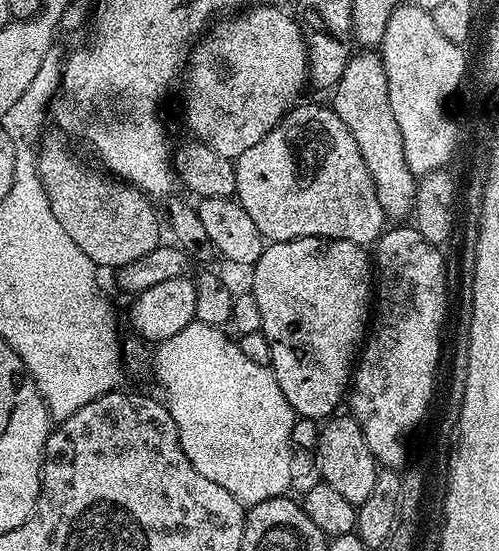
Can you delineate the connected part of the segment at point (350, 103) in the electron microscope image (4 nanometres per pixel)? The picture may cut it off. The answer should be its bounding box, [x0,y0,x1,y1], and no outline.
[333,50,417,222]

